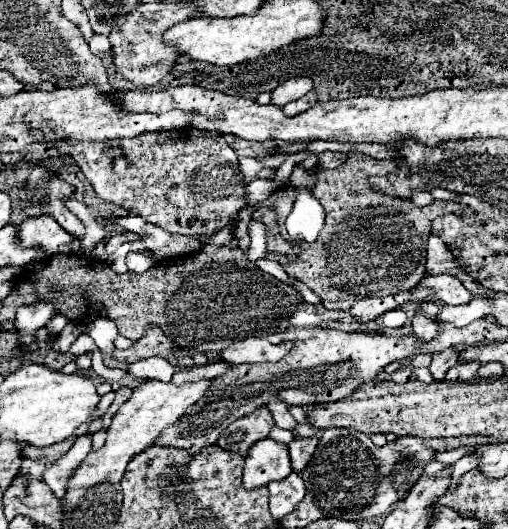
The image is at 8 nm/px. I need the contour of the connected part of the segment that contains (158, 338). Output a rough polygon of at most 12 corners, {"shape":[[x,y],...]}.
{"shape":[[156,326],[128,350],[114,350],[126,364],[162,356],[178,364],[194,364],[190,356],[172,356],[176,346]]}

